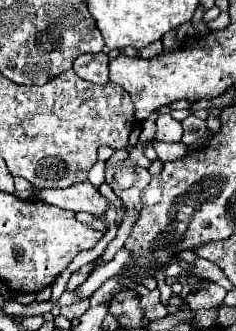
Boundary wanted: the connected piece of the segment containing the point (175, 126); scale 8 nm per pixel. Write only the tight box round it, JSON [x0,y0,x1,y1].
[156,115,182,143]

